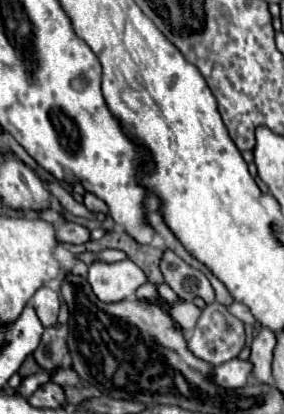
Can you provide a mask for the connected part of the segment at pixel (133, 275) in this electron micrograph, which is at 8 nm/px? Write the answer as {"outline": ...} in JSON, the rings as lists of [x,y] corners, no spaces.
{"outline":[[[131,259],[117,263],[93,261],[89,265],[87,279],[93,287],[93,293],[105,303],[131,299],[135,297],[135,291],[147,283],[147,275]]]}

